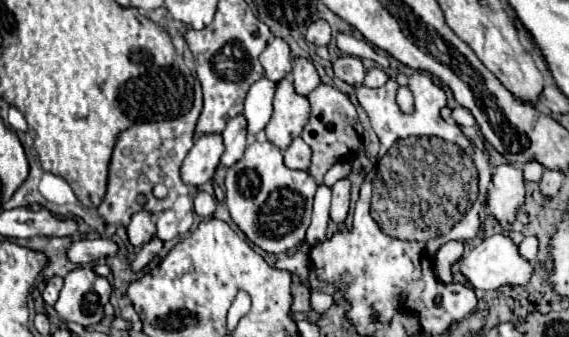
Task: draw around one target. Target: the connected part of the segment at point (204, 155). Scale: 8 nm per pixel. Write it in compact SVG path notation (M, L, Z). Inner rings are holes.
M207 134L195 140L193 148L181 164L181 180L187 186L201 186L213 178L217 162L223 154L221 134Z

